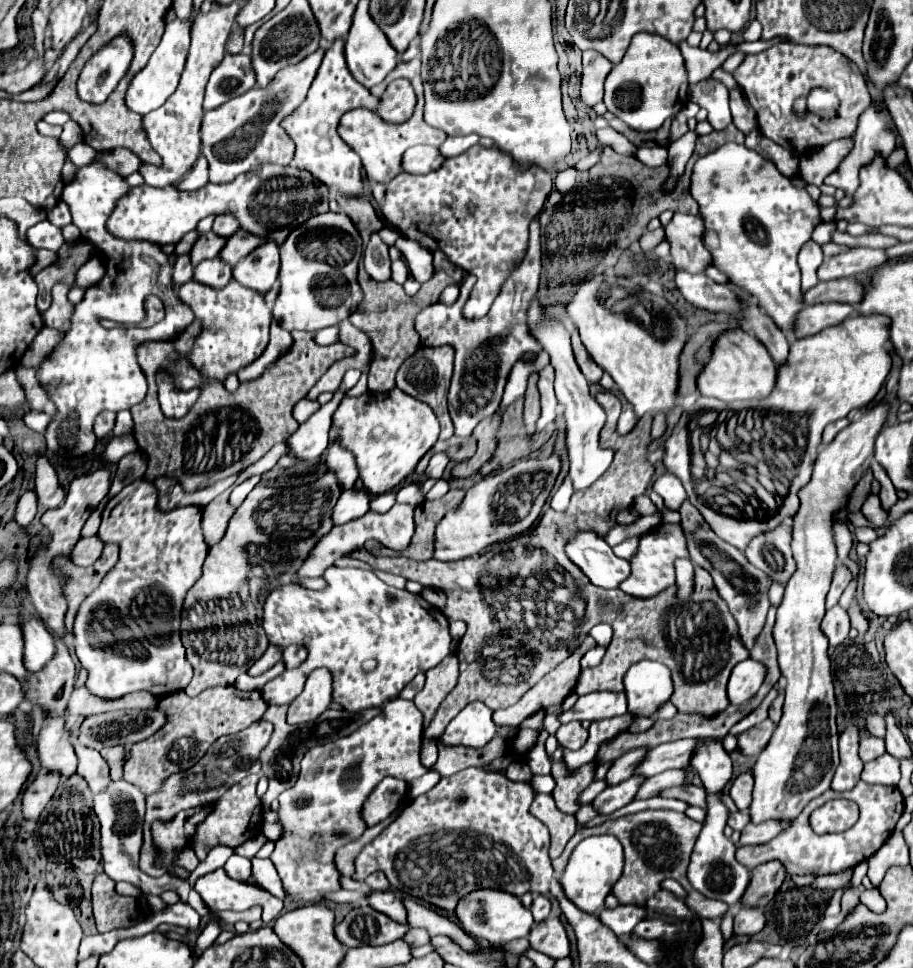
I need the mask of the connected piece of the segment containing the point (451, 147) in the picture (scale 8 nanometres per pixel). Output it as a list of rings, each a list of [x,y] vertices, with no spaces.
[[[468,134],[468,136],[458,136],[458,138],[446,138],[446,142],[440,146],[440,152],[450,158],[450,156],[460,156],[462,152],[466,152],[470,146],[478,144],[480,136],[478,134]]]

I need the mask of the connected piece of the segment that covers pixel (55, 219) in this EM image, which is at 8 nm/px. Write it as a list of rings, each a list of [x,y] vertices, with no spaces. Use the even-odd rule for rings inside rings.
[[[58,202],[56,208],[48,212],[48,220],[50,220],[52,224],[56,224],[59,228],[64,228],[64,226],[70,224],[72,217],[70,210],[68,210],[68,205],[64,204],[64,202]]]

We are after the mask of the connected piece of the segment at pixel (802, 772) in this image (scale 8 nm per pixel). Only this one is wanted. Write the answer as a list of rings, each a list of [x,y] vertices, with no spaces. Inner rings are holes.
[[[882,402],[850,422],[830,444],[818,454],[812,480],[798,492],[800,508],[794,516],[792,552],[798,564],[794,576],[786,584],[784,600],[776,614],[774,640],[778,648],[778,662],[782,676],[786,676],[784,714],[770,744],[760,752],[754,772],[754,800],[750,806],[752,822],[796,818],[804,806],[830,788],[834,770],[838,766],[838,730],[836,730],[836,700],[830,674],[830,658],[826,636],[822,636],[820,622],[824,618],[824,598],[832,582],[836,566],[836,546],[832,524],[828,518],[846,506],[848,494],[870,468],[874,456],[874,440],[886,424],[890,404]]]

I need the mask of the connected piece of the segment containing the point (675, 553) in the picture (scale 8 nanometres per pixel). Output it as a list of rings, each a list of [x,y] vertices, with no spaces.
[[[662,522],[640,540],[638,556],[632,560],[632,574],[620,584],[622,592],[636,598],[652,598],[674,584],[674,560],[688,556],[687,538],[680,525]]]

